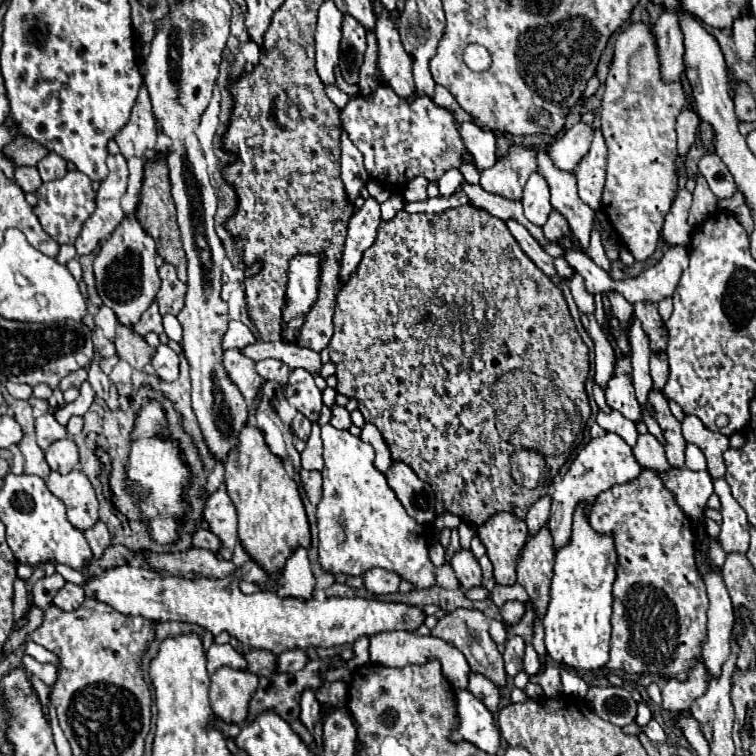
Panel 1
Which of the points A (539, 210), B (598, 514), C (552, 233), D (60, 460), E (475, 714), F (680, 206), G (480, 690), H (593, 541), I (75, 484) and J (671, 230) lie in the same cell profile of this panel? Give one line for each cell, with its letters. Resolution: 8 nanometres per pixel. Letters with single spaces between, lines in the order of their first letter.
A
B
C
D
E
F J
G
H
I

